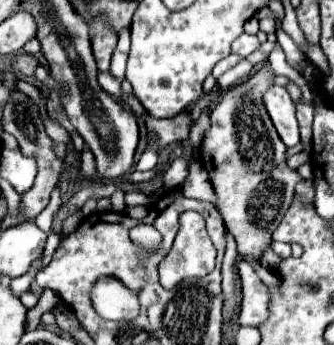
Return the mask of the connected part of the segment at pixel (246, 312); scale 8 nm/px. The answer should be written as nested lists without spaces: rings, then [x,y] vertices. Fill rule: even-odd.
[[[239,261],[237,269],[241,275],[241,291],[243,291],[241,313],[237,317],[237,323],[259,327],[269,317],[269,289],[259,279],[251,263]]]

